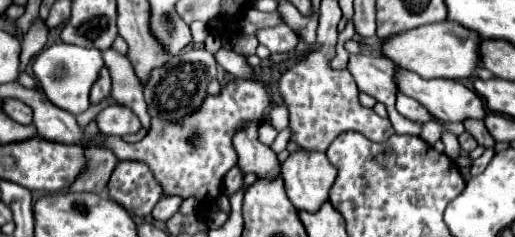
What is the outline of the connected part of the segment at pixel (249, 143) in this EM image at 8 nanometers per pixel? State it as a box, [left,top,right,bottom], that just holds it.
[232,123,280,177]

